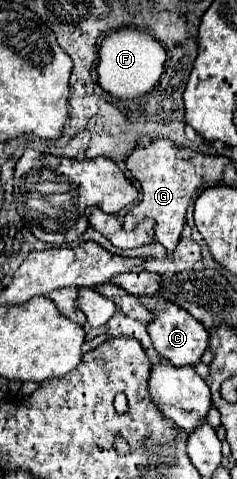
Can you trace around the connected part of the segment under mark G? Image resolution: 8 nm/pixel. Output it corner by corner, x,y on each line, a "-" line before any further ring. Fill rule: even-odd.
155,139
149,147
137,147
127,157
127,171
137,179
143,191
143,199
129,209
123,221
123,229
133,229
143,219
155,219
155,239
173,251
179,243
179,235
185,225
185,213
193,197
207,187
207,157
191,149
177,149
169,139

